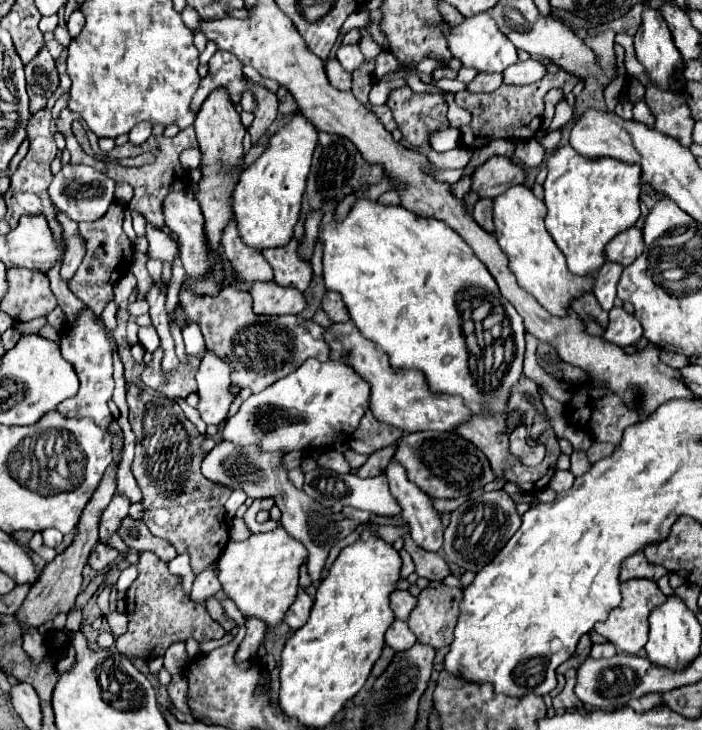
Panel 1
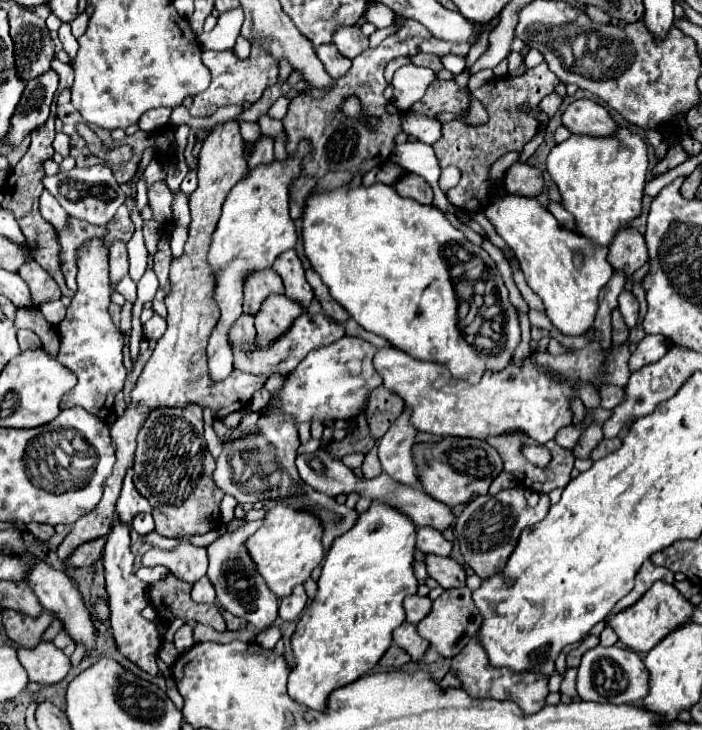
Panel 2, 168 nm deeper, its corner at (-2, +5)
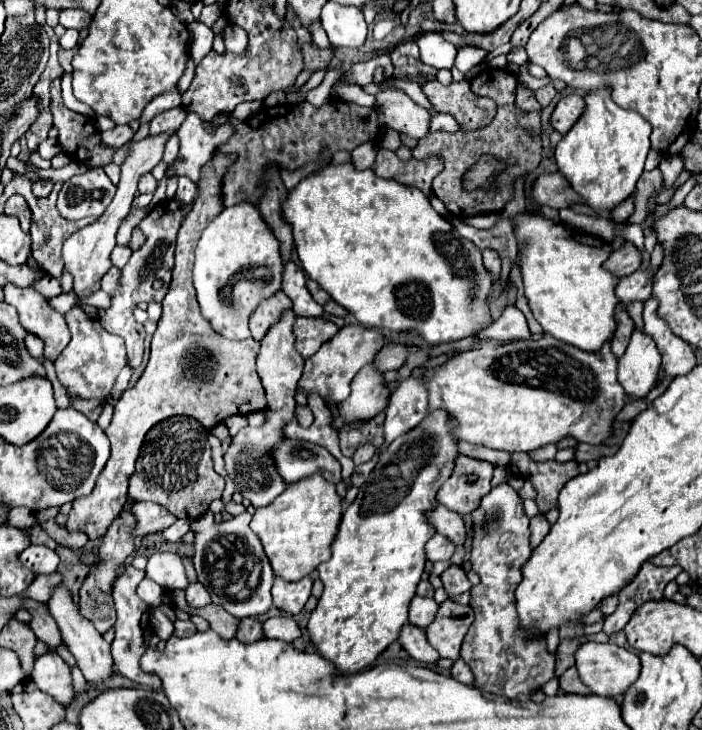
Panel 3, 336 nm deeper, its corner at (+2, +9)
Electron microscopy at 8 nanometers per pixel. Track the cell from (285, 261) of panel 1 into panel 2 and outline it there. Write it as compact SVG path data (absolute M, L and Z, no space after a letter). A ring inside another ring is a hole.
M294 249L284 251L282 255L278 255L278 259L274 261L274 271L282 277L284 287L286 287L286 297L298 301L300 305L308 307L310 299L314 297L310 283L304 277L304 267L296 255Z

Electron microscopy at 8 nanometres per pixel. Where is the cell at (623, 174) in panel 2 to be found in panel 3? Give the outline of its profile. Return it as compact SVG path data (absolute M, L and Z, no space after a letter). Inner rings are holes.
M610 87L594 89L584 95L584 113L574 127L556 145L558 171L570 181L572 189L600 215L608 215L616 205L628 199L636 181L644 171L644 161L650 151L650 123L634 113L618 107L612 101Z

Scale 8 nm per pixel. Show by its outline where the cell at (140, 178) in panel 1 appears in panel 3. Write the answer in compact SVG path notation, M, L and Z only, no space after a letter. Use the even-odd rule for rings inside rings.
M60 77L50 83L50 111L52 111L52 125L58 129L60 147L72 159L80 159L82 163L90 163L92 167L102 167L112 163L114 149L104 147L100 143L100 131L96 131L94 123L78 115L62 103L60 97Z

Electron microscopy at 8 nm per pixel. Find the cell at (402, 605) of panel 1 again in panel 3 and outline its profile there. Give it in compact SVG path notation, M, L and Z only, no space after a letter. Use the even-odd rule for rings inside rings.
M414 597L412 605L410 605L410 623L420 629L426 629L434 621L436 613L438 613L438 603L434 599Z

